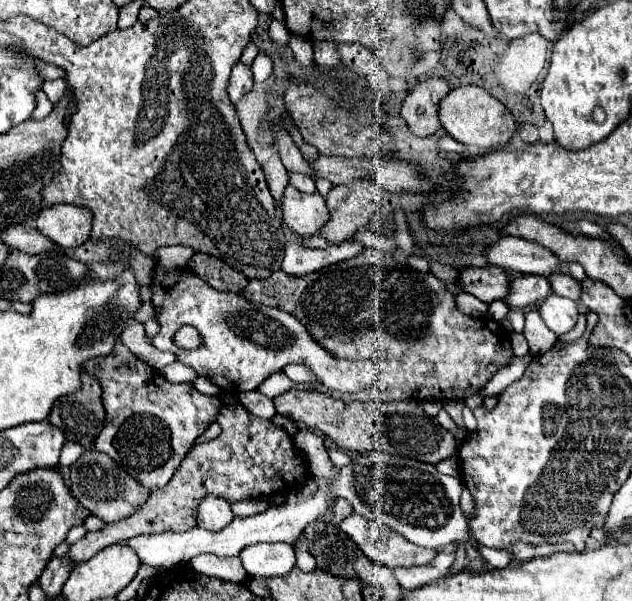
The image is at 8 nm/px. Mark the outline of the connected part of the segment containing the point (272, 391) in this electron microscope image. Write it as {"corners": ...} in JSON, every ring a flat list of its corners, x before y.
{"corners":[[273,372,269,378,265,378,265,382,259,386,259,392,263,392,267,398,275,398,287,390,293,388,301,388,301,390,311,390,311,384,297,384,293,380,289,380,283,372]]}

